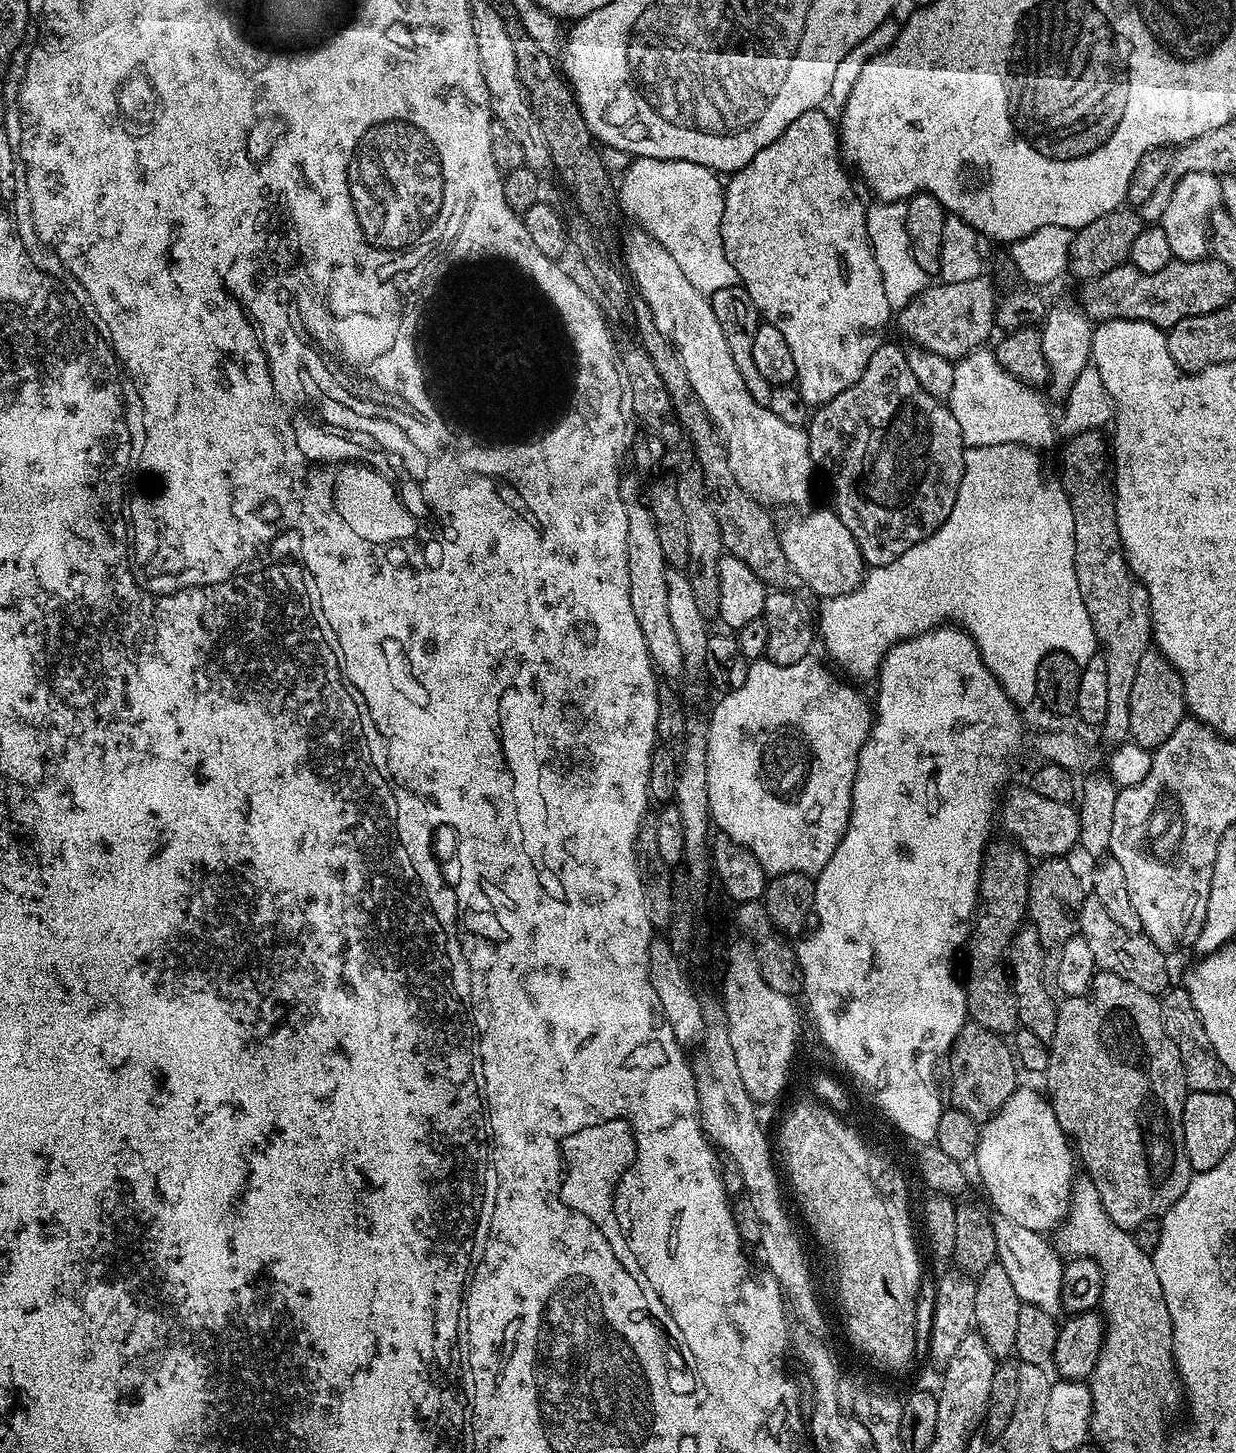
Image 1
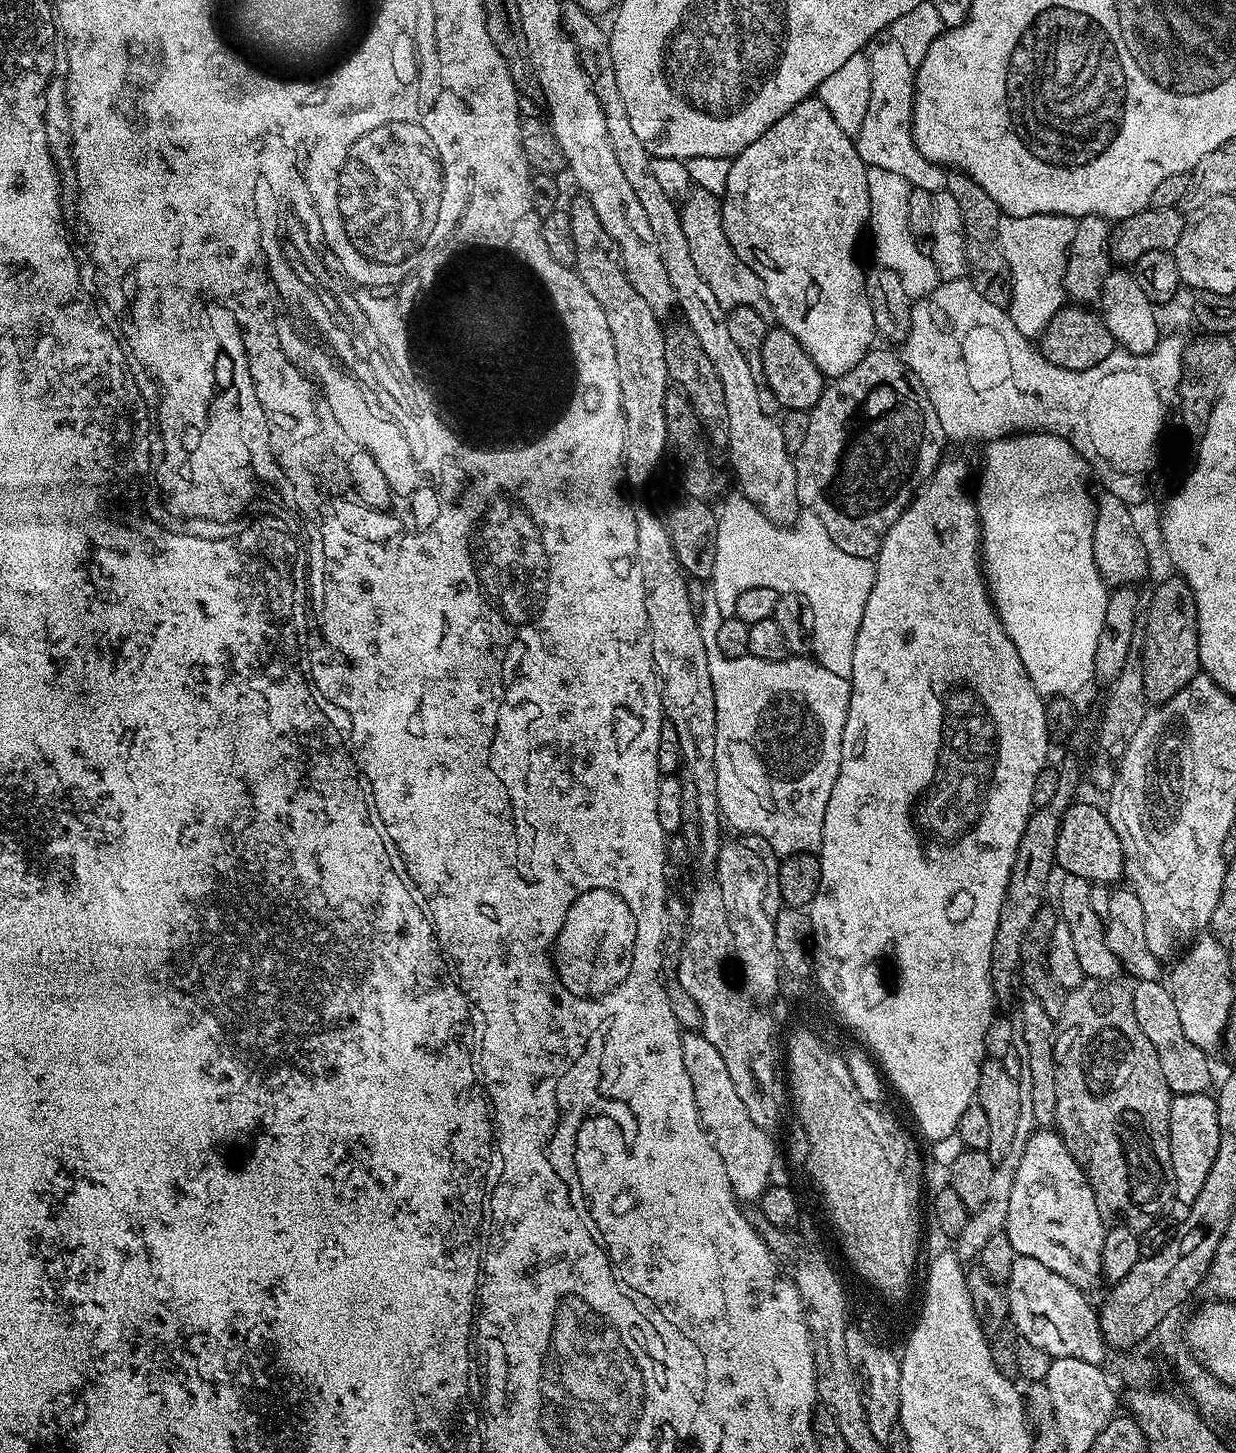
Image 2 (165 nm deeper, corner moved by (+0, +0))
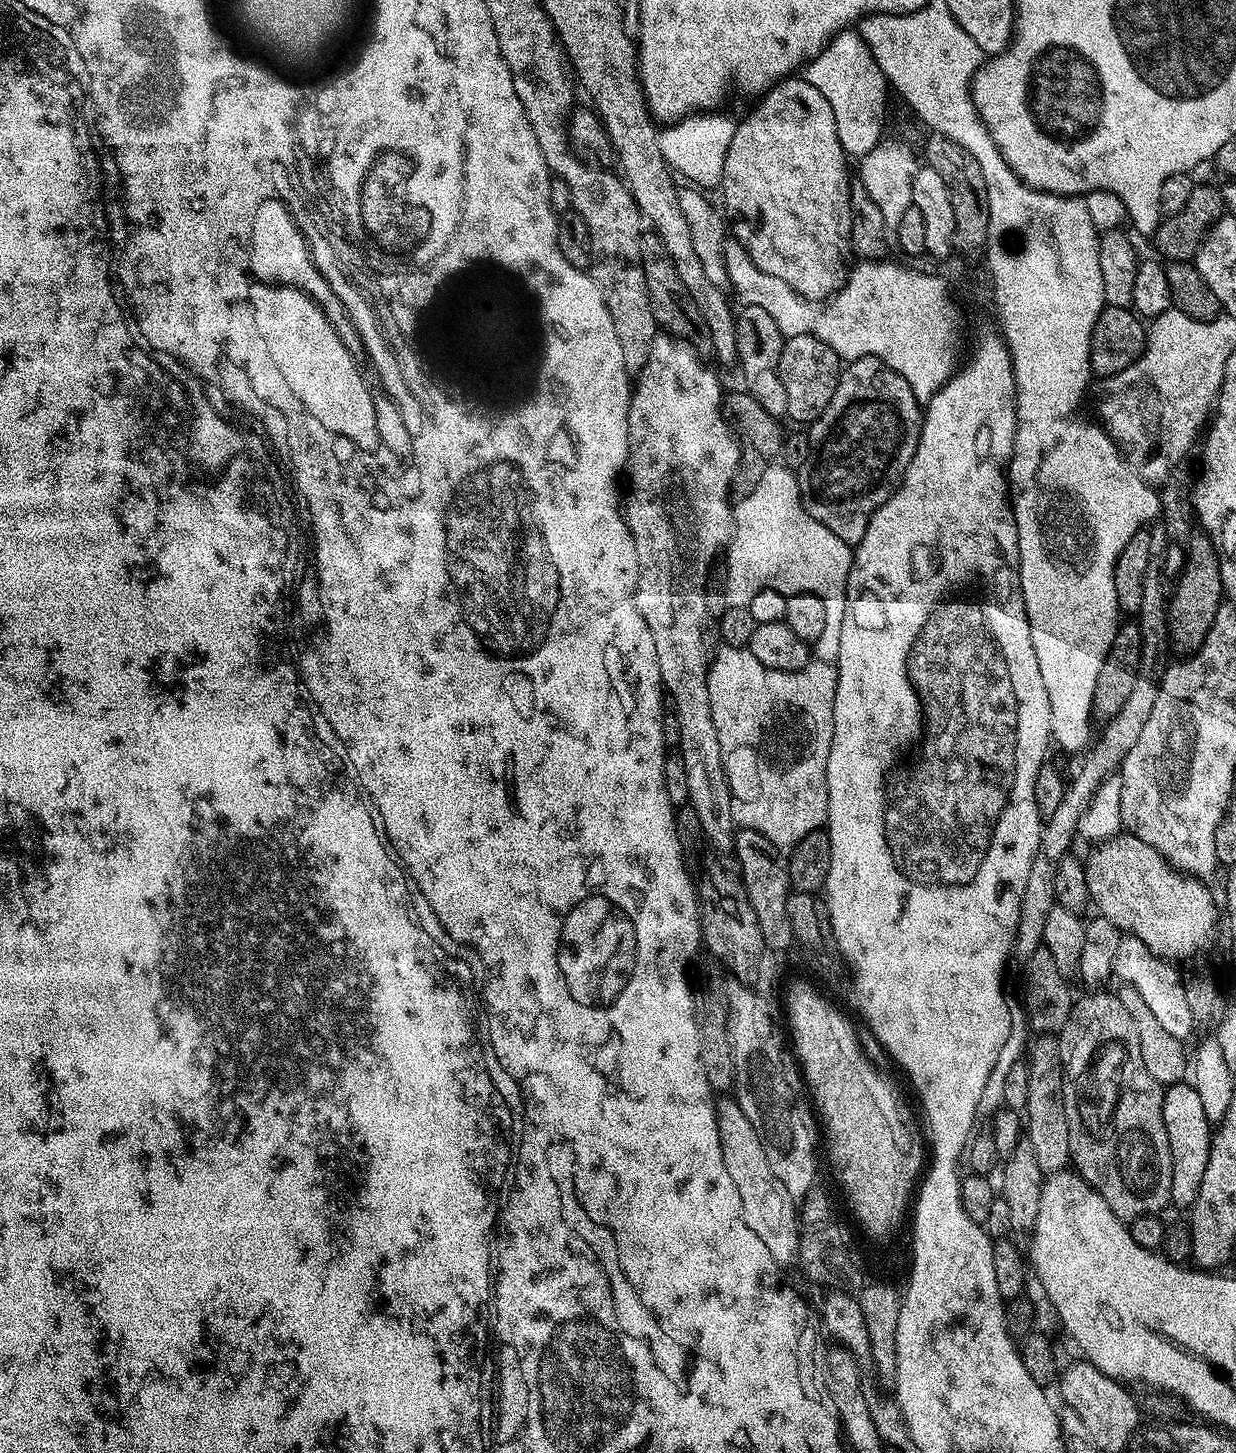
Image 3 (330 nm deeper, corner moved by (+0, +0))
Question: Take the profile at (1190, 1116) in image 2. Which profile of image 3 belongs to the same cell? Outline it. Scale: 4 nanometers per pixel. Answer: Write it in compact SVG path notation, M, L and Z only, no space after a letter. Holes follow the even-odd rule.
M1188 1082L1169 1084L1164 1088L1162 1102L1162 1122L1166 1126L1166 1138L1170 1142L1170 1158L1172 1159L1172 1173L1170 1174L1170 1204L1174 1209L1191 1209L1192 1203L1198 1198L1198 1190L1202 1190L1202 1178L1206 1174L1206 1162L1210 1162L1214 1124L1208 1120L1205 1107L1202 1106L1198 1090Z

